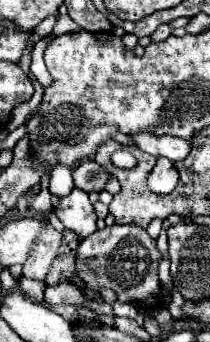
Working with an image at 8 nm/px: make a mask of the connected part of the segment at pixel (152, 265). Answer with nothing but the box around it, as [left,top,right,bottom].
[76,225,162,305]

